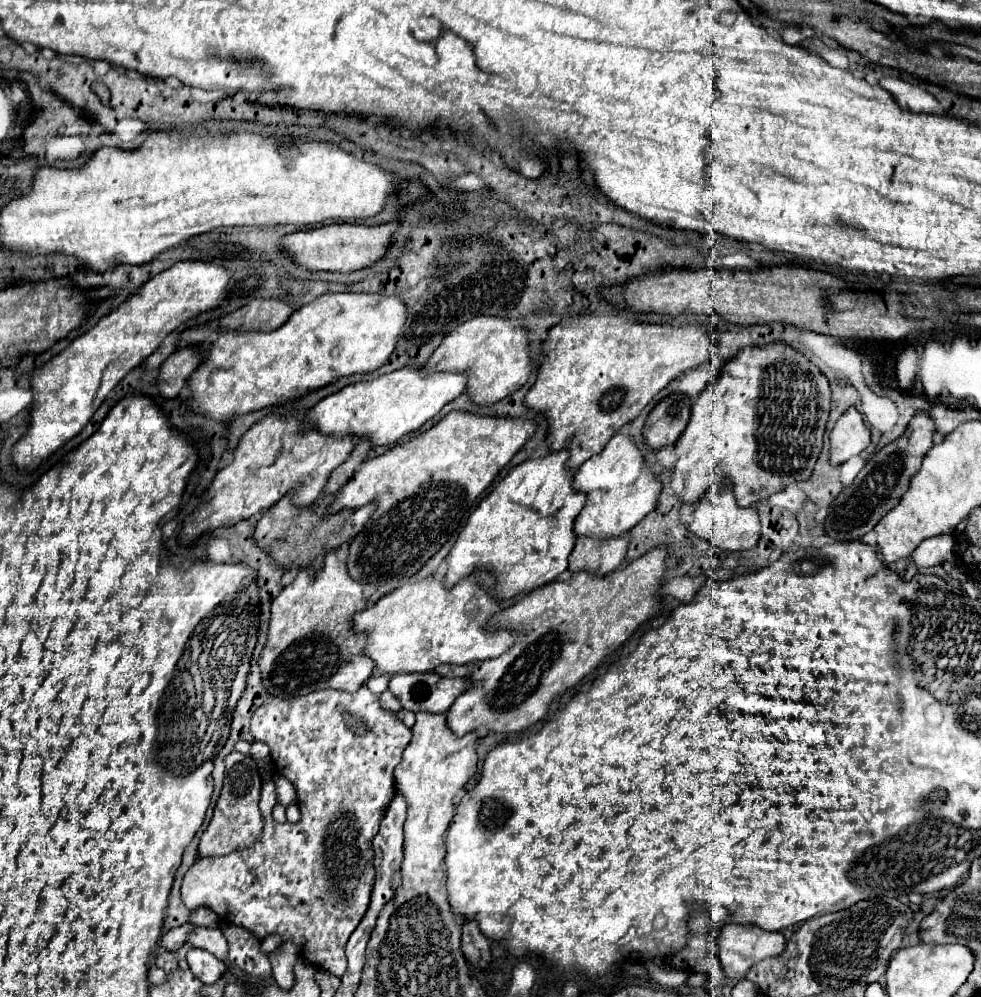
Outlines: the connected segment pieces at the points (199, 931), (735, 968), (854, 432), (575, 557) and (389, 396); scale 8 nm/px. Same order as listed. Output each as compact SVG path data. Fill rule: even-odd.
M195 928L189 936L189 944L211 952L215 958L227 958L227 940L219 928Z
M725 924L717 946L726 976L741 980L755 962L781 956L785 952L785 936L781 932L765 932L755 924Z
M849 408L831 430L831 448L829 458L833 464L843 464L851 456L861 454L871 444L871 432L863 420L863 414L855 408Z
M629 532L611 538L577 536L575 548L569 556L569 570L591 570L595 574L609 574L621 566L629 548Z
M409 364L369 382L353 382L323 398L313 406L307 424L317 426L325 434L357 434L369 438L375 446L397 442L401 436L421 428L437 416L445 404L455 400L467 388L465 372L429 372L421 364Z

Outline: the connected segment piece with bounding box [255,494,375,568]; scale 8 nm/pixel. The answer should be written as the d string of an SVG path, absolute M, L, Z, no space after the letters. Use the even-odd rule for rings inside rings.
M285 494L275 506L271 506L261 520L255 526L255 540L257 544L271 552L271 556L283 566L283 568L305 568L313 566L319 568L325 550L337 548L345 542L349 542L357 532L363 530L367 520L375 512L375 502L369 502L367 506L355 508L355 510L339 510L329 514L329 506L325 504L311 504L311 506L293 506L291 494Z

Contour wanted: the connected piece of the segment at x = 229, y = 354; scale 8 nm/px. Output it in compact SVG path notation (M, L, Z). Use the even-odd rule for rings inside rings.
M329 292L329 294L323 294L323 296L315 298L313 302L301 306L299 310L295 310L291 314L291 318L283 326L279 326L277 330L271 330L271 332L263 332L263 330L243 330L243 332L231 330L231 332L223 332L217 338L217 342L211 346L211 352L205 358L205 362L201 364L201 368L189 380L189 386L191 386L191 392L193 392L189 404L191 404L193 410L197 410L201 414L207 414L213 420L227 422L227 420L231 420L237 414L249 414L249 412L255 412L255 410L265 408L269 404L279 404L279 402L285 402L285 400L299 398L307 390L315 390L315 388L327 386L333 380L337 380L339 376L347 376L347 374L355 374L355 372L373 372L379 366L383 366L389 360L389 356L393 354L393 350L397 346L397 340L401 338L401 332L403 332L405 322L407 322L407 306L405 306L405 302L397 294L389 294L389 296L385 292L375 292L375 294L371 294L371 292Z

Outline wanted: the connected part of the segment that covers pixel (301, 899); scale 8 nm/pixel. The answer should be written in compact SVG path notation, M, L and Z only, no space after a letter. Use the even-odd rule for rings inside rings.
M361 686L353 694L341 690L315 690L295 698L275 696L271 702L261 704L255 710L251 734L255 740L269 746L275 770L297 788L301 820L297 824L279 824L273 820L271 810L277 804L275 784L272 780L263 781L259 808L265 828L261 838L251 848L231 852L227 856L199 856L183 878L183 904L189 910L209 908L221 920L247 928L259 940L269 934L281 934L285 928L285 940L291 938L301 950L307 948L307 960L311 964L317 964L317 968L325 968L333 976L341 978L347 970L345 944L367 910L375 882L371 840L379 830L387 804L393 798L395 786L391 776L411 740L411 730L397 720L395 712L381 706L379 694L373 694L367 686ZM341 710L357 710L361 718L375 718L375 726L369 734L355 736L345 726Z

